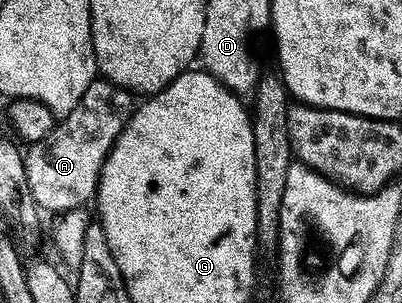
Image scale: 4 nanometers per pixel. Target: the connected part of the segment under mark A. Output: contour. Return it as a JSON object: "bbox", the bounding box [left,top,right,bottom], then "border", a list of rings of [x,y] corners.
{"bbox":[24,78,135,214],"border":[[[97,78],[95,81],[91,82],[89,88],[86,89],[86,92],[82,94],[81,100],[79,100],[78,104],[71,109],[70,113],[64,115],[62,120],[56,123],[56,126],[51,130],[49,136],[43,138],[41,141],[30,143],[28,145],[28,148],[24,153],[26,183],[29,184],[29,192],[32,193],[34,202],[37,203],[41,210],[49,210],[53,212],[52,214],[60,214],[67,210],[80,209],[87,204],[85,202],[90,197],[92,199],[96,195],[96,192],[98,191],[100,170],[104,166],[104,161],[108,156],[108,152],[111,151],[112,145],[116,142],[117,136],[123,131],[124,124],[127,123],[133,113],[135,102],[134,99],[132,101],[131,98],[133,99],[133,96],[130,91],[125,90],[119,85],[115,85],[107,79]]]}

